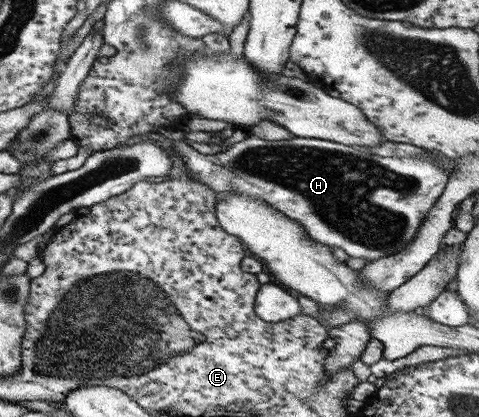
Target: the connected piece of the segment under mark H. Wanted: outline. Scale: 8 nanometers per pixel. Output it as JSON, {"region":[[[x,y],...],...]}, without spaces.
{"region":[[[247,137],[227,147],[221,154],[199,154],[185,143],[185,138],[173,140],[173,151],[181,157],[188,178],[204,184],[215,195],[232,192],[247,198],[258,198],[271,208],[296,220],[315,241],[329,247],[339,247],[351,258],[364,258],[366,262],[397,254],[416,238],[420,224],[435,204],[446,185],[447,176],[439,163],[431,157],[425,159],[383,158],[365,153],[358,146],[345,146],[317,138],[291,137],[269,141]]]}

